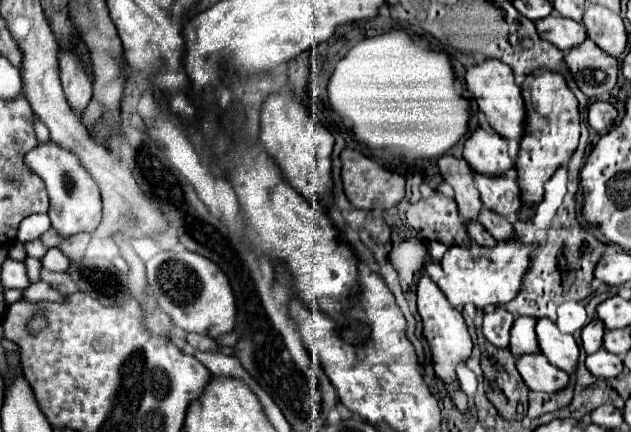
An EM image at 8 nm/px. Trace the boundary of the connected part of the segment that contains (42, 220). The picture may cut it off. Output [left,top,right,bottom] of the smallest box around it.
[17,214,51,242]

